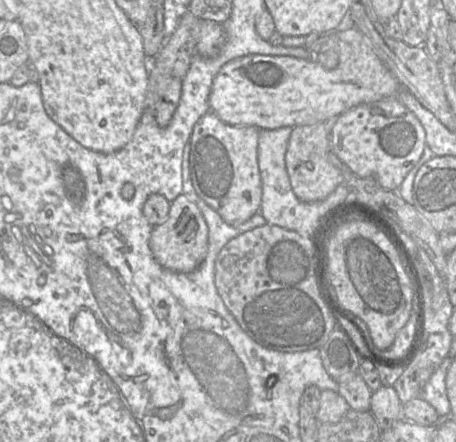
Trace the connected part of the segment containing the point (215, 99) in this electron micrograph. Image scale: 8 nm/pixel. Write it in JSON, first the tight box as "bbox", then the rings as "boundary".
{"bbox":[209,28,402,130],"boundary":[[[357,28],[322,33],[310,53],[317,55],[329,49],[336,50],[339,55],[339,64],[332,70],[323,68],[316,60],[304,60],[292,56],[253,54],[227,62],[213,80],[209,96],[210,111],[233,126],[254,126],[266,130],[307,126],[331,123],[338,116],[359,105],[396,96],[402,88],[398,79],[382,63]]]}

